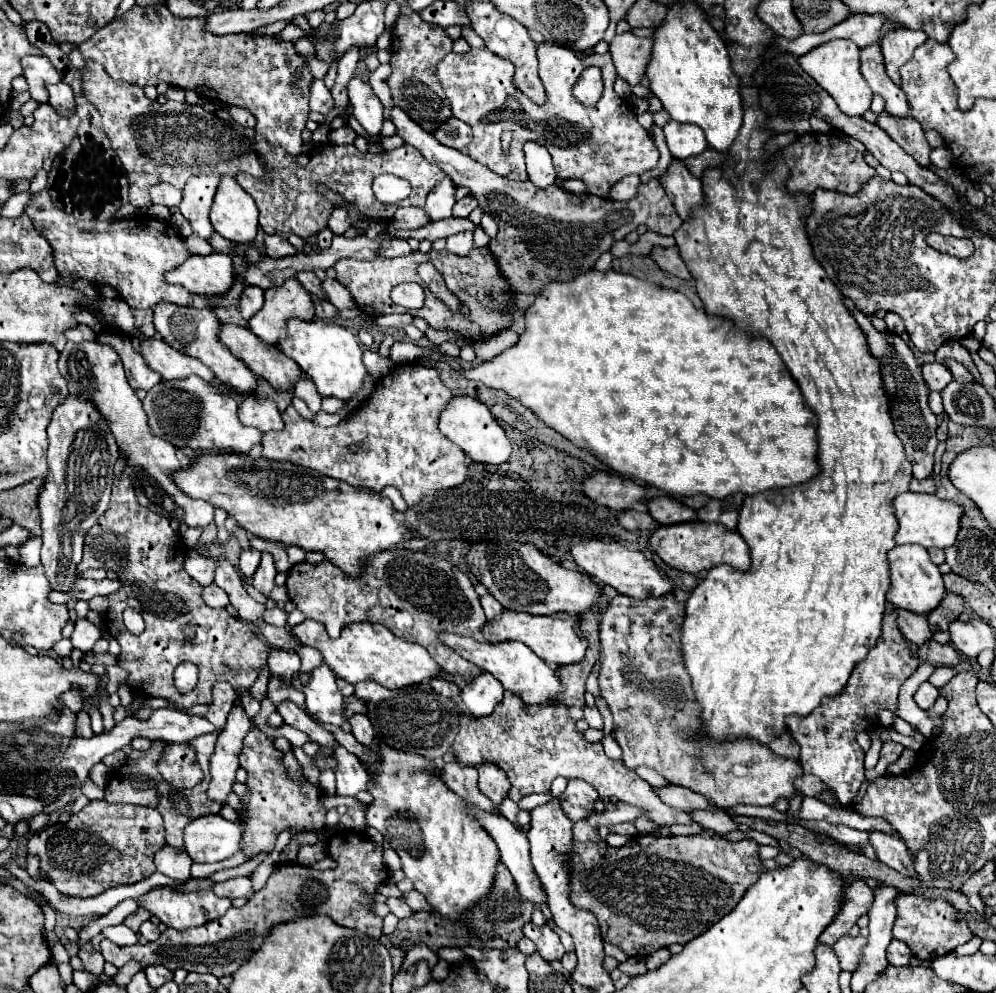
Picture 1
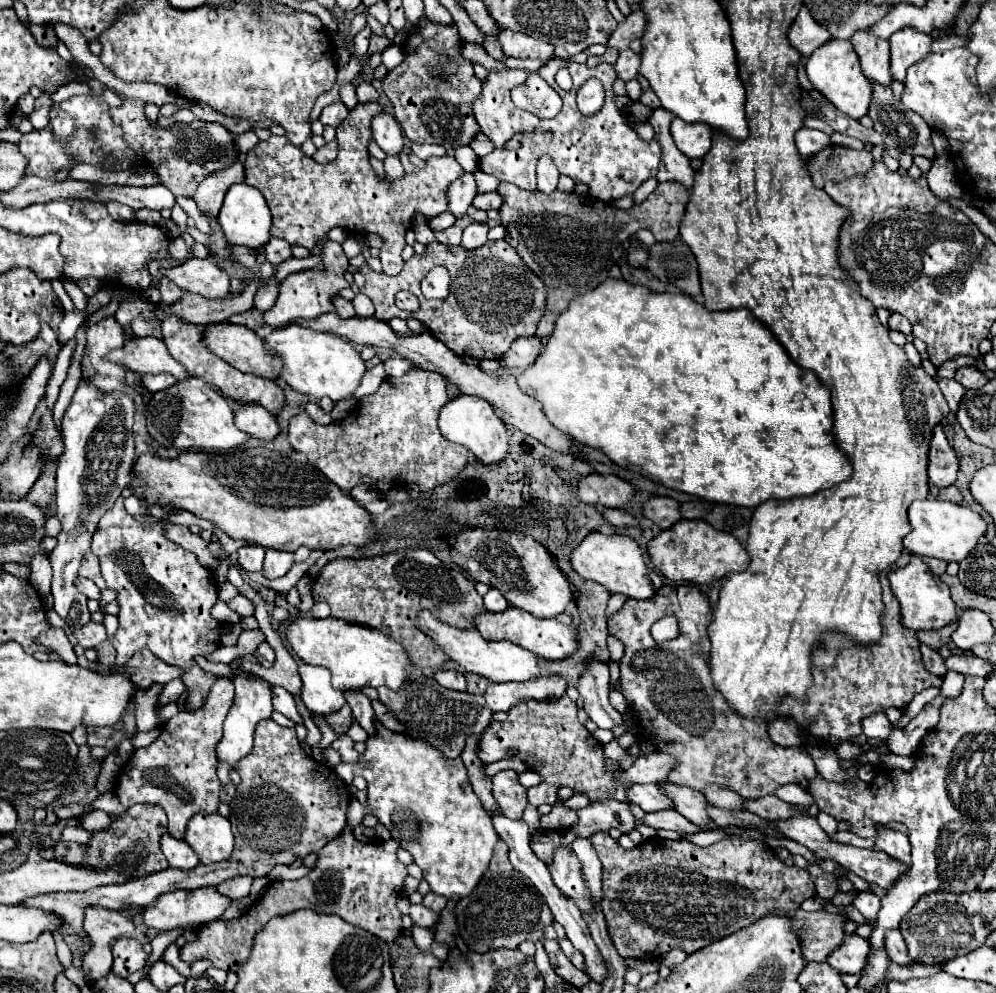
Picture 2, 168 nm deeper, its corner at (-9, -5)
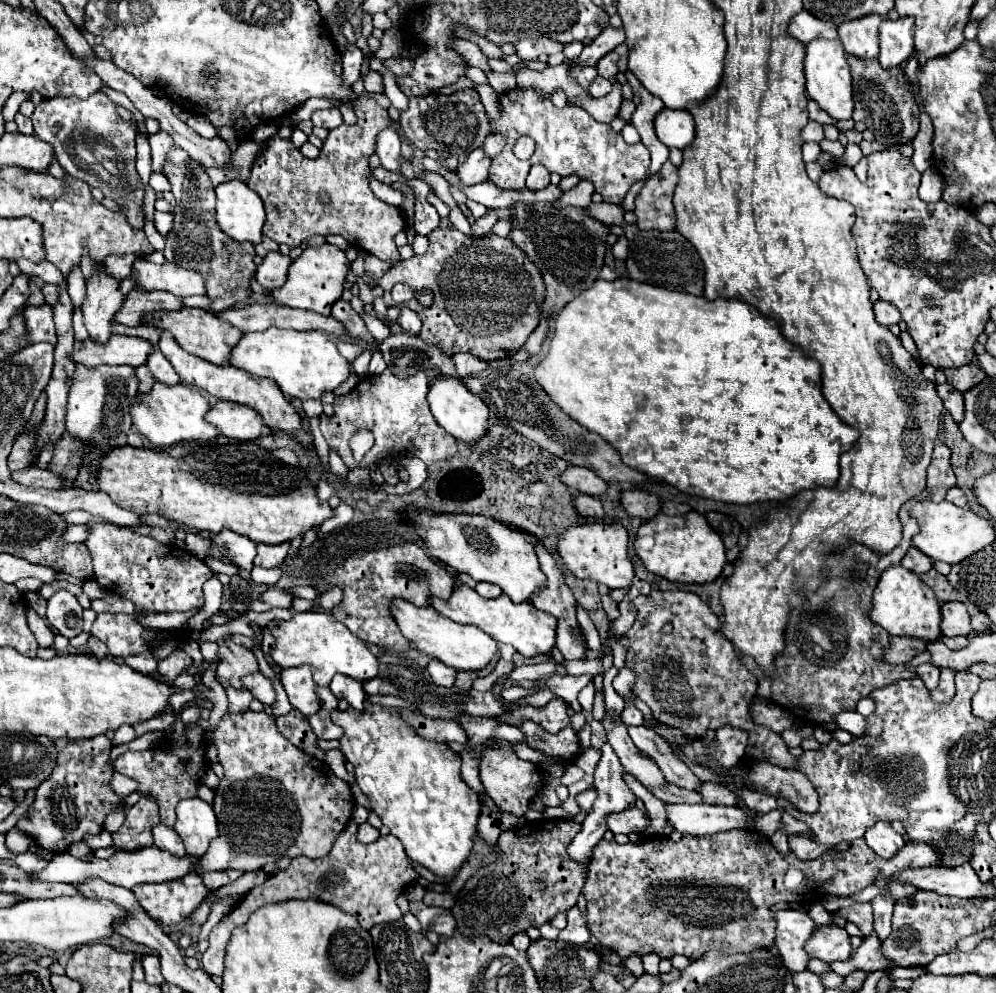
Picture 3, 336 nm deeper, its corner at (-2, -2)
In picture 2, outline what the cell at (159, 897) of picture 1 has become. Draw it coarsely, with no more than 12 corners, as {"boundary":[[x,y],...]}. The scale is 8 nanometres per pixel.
{"boundary":[[216,887],[160,895],[142,913],[168,931],[222,917],[230,899]]}

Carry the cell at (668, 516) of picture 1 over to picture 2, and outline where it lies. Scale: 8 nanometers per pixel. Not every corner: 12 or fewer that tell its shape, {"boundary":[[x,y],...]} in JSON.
{"boundary":[[650,497],[642,515],[660,529],[680,521],[680,505],[670,497]]}

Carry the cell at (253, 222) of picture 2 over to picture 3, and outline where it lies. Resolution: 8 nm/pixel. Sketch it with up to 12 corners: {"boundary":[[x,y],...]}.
{"boundary":[[245,182],[215,188],[217,224],[237,242],[261,242],[265,210]]}

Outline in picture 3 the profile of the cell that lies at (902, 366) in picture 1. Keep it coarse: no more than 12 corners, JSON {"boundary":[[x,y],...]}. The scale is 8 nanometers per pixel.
{"boundary":[[937,440],[927,468],[929,500],[941,502],[955,486],[951,450]]}

